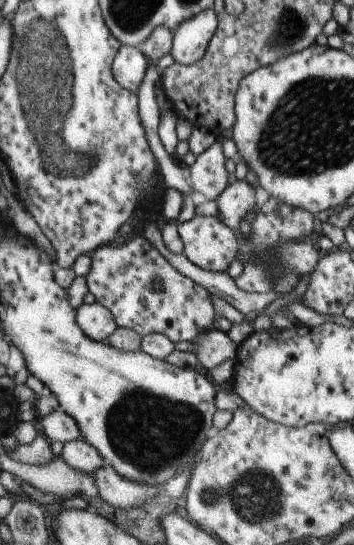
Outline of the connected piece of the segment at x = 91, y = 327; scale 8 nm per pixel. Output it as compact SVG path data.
M83 304L76 309L75 324L89 340L107 341L108 336L116 329L117 324L111 313L101 304Z

